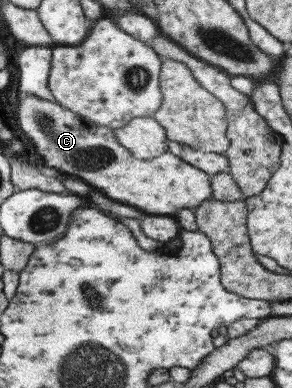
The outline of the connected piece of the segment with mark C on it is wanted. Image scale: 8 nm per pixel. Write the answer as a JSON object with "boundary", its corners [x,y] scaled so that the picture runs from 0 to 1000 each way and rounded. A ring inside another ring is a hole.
{"boundary":[[[62,245],[58,312],[75,340],[106,361],[123,392],[151,407],[154,425],[216,443],[223,451],[274,459],[318,490],[360,495],[380,515],[462,531],[510,554],[592,557],[610,541],[675,536],[726,503],[723,454],[705,443],[627,418],[575,387],[510,412],[476,412],[397,361],[380,330],[329,322],[260,289],[223,278],[202,263],[175,263],[127,247]]]}

